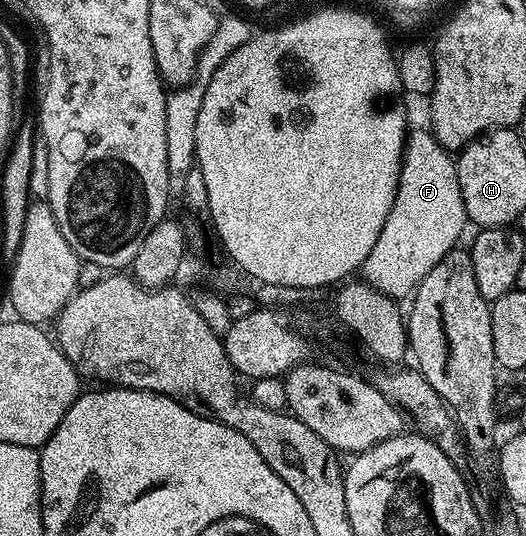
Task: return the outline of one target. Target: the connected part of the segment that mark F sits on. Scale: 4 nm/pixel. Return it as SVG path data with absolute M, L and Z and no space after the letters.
M431 130L407 132L404 141L404 156L400 162L400 183L396 186L394 205L370 257L366 257L362 268L381 295L397 297L411 296L416 287L459 243L464 223L469 222L462 201L462 189L458 189L456 160L440 144Z

